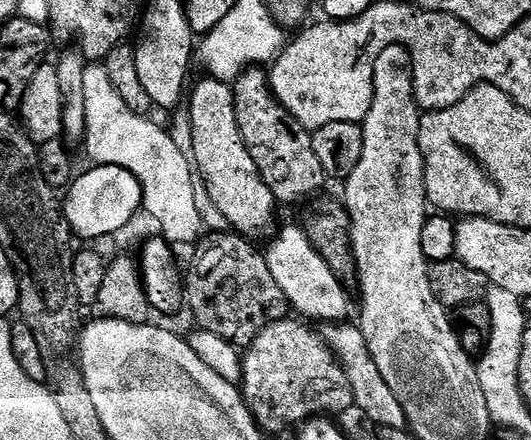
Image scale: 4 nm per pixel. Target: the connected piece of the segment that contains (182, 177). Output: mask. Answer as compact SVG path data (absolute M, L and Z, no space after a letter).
M91 63L83 68L85 146L95 165L112 165L129 171L143 189L143 209L159 224L158 232L172 243L200 240L204 232L201 215L197 215L196 178L188 154L173 143L166 128L154 125L150 116L135 113L122 102L109 81L106 66Z

